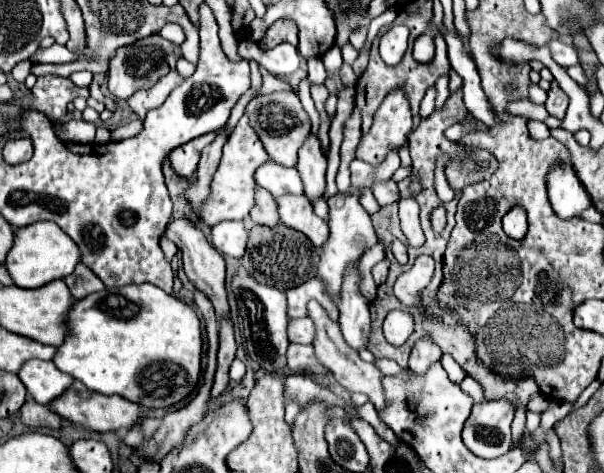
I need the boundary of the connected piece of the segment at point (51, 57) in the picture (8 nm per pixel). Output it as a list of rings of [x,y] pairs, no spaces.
[[[53,43],[51,47],[37,51],[29,61],[31,63],[69,63],[69,61],[75,61],[75,59],[77,59],[77,55],[67,51],[65,45]]]

